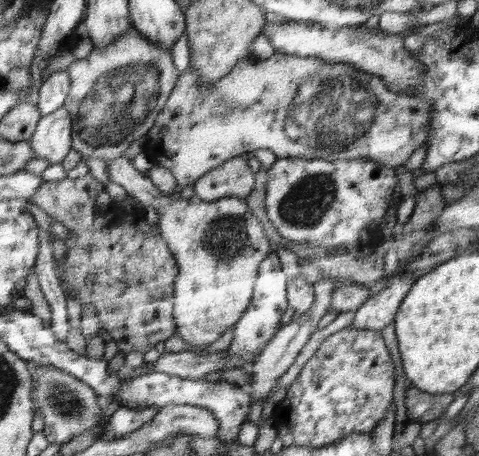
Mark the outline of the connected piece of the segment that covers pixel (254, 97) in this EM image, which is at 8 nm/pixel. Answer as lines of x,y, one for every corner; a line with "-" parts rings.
275,52
269,59
258,63
235,64
225,77
211,87
201,87
200,76
189,64
175,82
153,127
147,131
149,139
140,145
141,152
149,157
153,166
163,166
171,171
178,190
193,186
214,167
255,149
270,149
277,158
361,159
397,168
404,165
411,153
427,140
431,130
429,112
429,101
425,103
419,97
387,90
379,76
357,70
350,63
332,64
319,58

